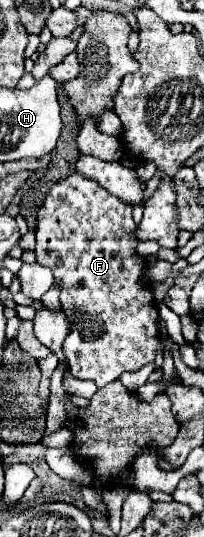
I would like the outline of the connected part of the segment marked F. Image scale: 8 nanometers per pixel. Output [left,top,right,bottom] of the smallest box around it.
[37,172,159,388]

